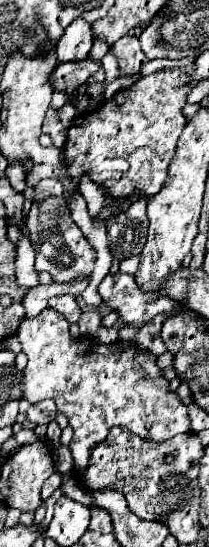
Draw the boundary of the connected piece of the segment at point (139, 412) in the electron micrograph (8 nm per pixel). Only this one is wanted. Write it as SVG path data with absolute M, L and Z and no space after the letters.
M51 308L43 310L41 316L37 318L27 318L21 324L17 338L23 346L23 352L29 356L29 364L23 370L21 380L23 396L33 404L45 398L53 398L57 402L57 410L67 416L69 426L75 430L69 448L73 452L73 462L77 470L85 468L91 448L103 442L113 426L135 430L137 436L141 436L143 440L169 440L175 434L189 432L191 420L187 414L187 406L177 398L175 392L167 390L169 382L161 376L153 352L139 348L135 344L133 346L125 346L123 342L99 344L91 338L73 338L69 334L67 320Z

